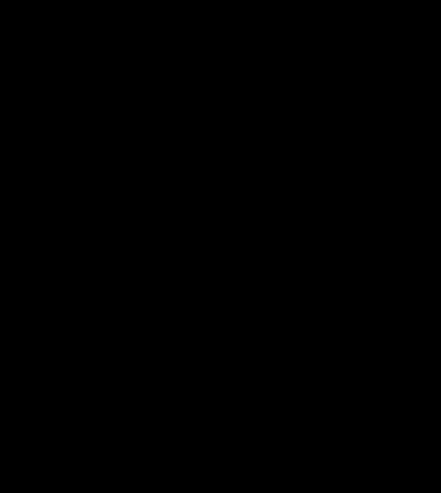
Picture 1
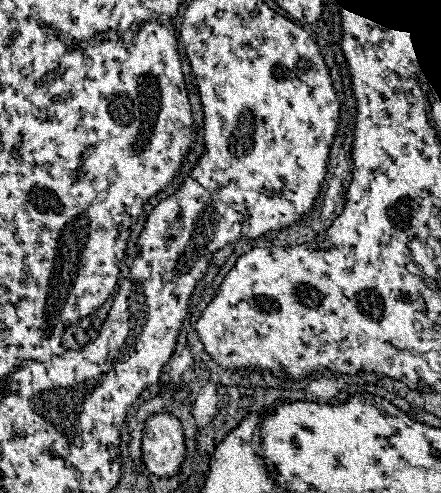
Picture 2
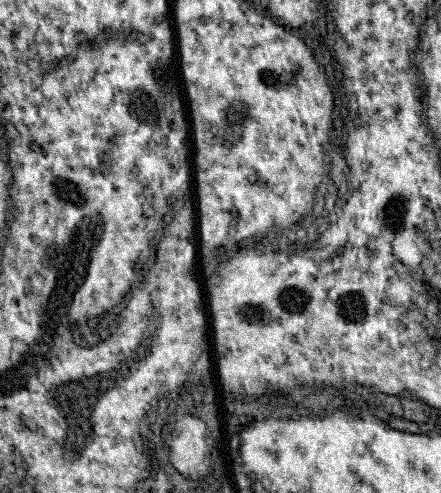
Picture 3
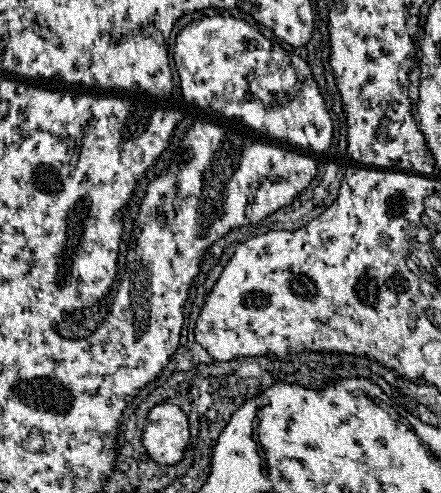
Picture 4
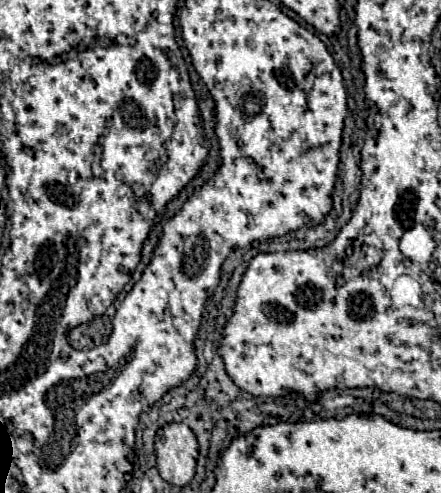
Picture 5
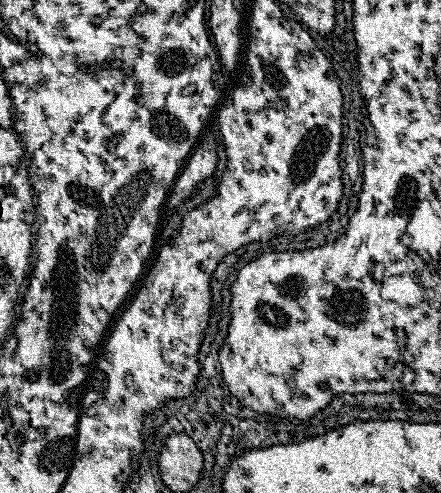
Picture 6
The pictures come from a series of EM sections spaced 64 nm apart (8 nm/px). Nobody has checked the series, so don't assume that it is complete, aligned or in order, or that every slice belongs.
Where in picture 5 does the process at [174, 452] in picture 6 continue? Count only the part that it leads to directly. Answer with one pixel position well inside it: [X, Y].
[176, 448]

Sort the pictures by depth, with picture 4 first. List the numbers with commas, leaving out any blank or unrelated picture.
4, 2, 3, 5, 6

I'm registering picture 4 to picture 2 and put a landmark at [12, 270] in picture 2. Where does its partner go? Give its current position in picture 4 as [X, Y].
[16, 249]

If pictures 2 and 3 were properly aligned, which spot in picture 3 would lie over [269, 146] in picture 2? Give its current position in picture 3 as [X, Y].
[260, 143]

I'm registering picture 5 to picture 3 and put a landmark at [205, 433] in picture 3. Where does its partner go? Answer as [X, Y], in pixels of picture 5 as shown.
[187, 436]

